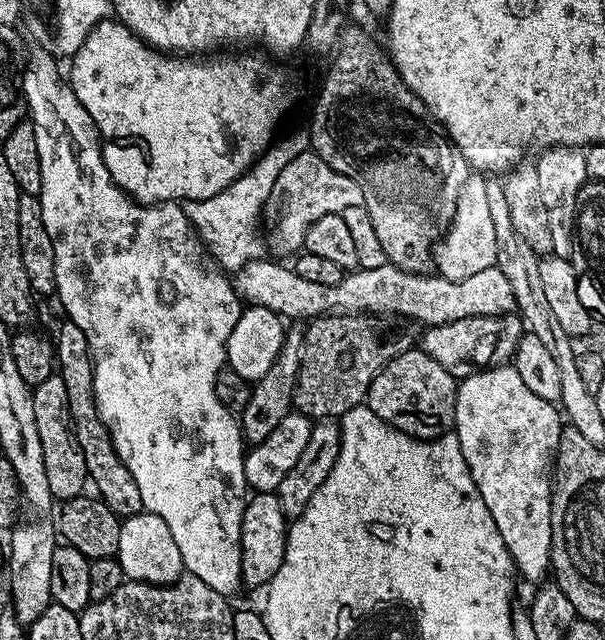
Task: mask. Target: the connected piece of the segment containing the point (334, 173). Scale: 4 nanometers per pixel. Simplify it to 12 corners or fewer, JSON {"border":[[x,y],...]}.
{"border":[[312,150],[283,166],[265,203],[268,251],[289,257],[363,190]]}

